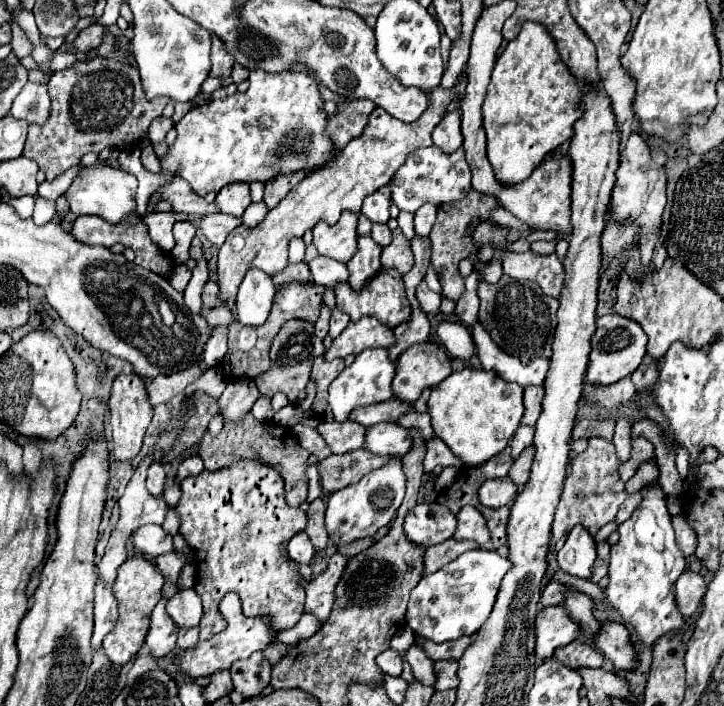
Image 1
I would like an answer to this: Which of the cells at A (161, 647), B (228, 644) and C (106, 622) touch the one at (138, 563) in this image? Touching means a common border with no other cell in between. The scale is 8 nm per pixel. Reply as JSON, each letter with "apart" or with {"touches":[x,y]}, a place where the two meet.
{"A":{"touches":[149,620]},"B":"apart","C":{"touches":[117,618]}}

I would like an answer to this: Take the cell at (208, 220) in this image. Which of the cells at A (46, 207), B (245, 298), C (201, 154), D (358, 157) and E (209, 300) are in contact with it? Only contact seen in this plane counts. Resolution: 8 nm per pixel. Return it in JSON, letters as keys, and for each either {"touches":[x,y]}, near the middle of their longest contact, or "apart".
{"A":"apart","B":"apart","C":"apart","D":{"touches":[229,232]},"E":"apart"}

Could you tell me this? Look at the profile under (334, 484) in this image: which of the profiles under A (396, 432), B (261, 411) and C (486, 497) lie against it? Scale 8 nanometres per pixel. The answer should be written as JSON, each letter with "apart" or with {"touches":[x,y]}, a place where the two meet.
{"A":{"touches":[376,453]},"B":"apart","C":"apart"}

